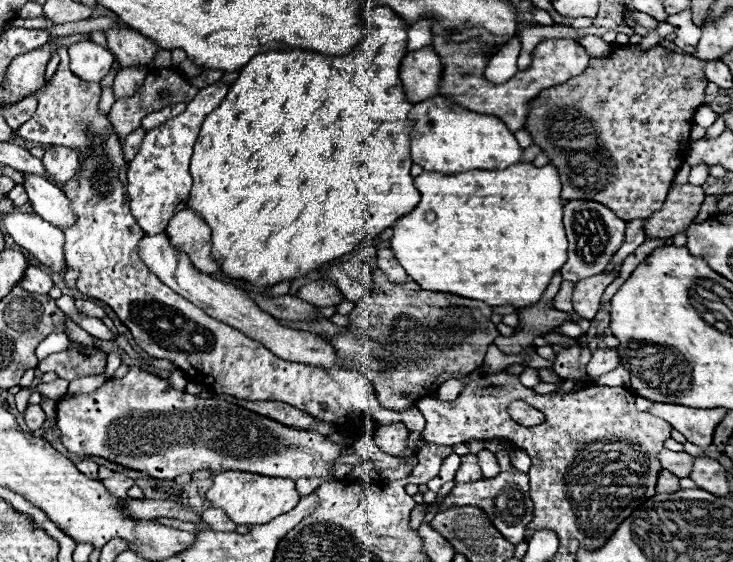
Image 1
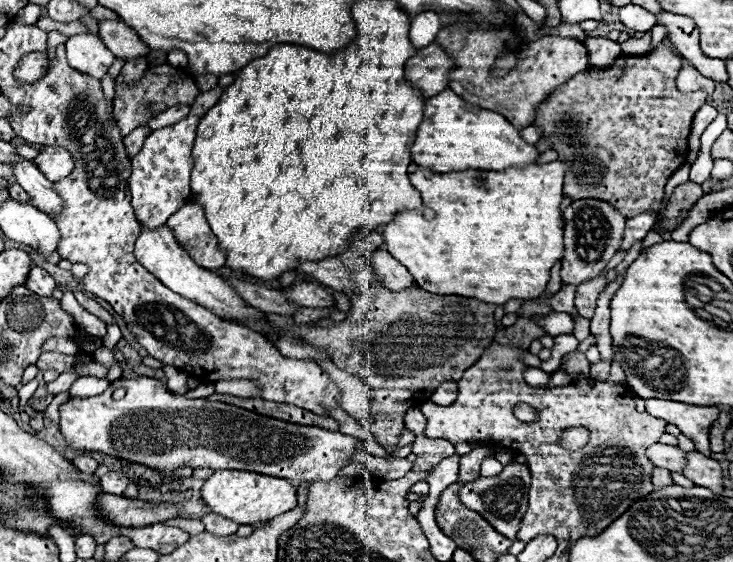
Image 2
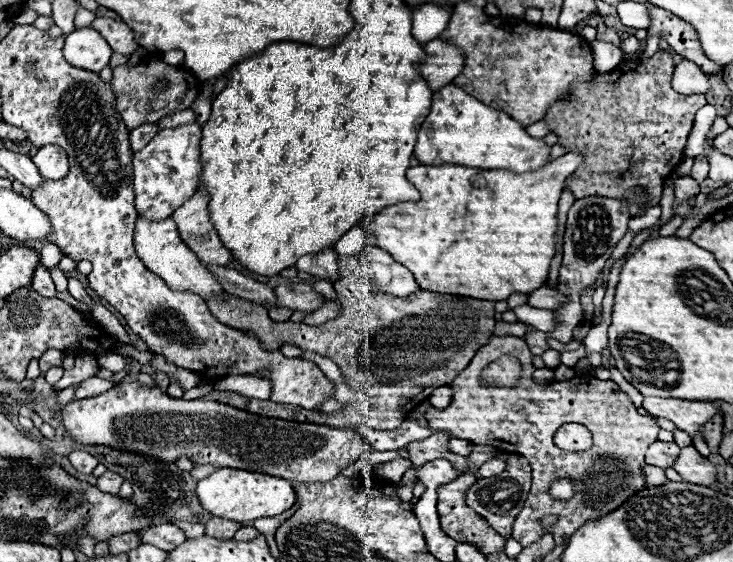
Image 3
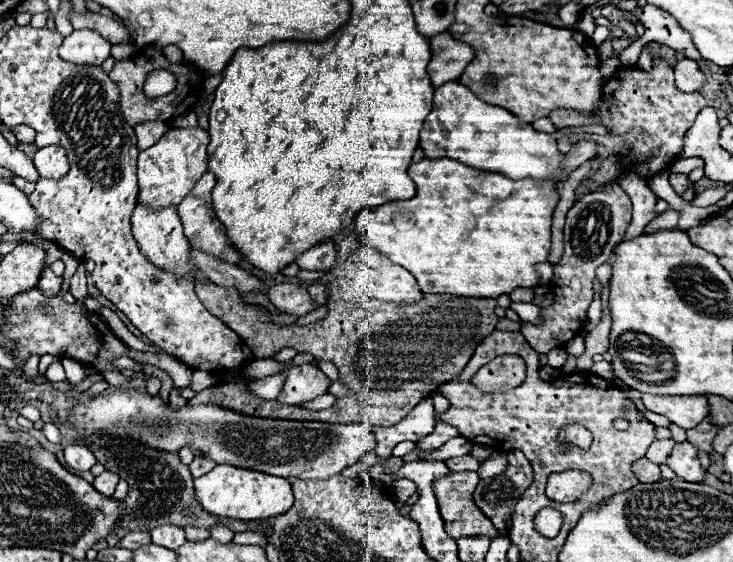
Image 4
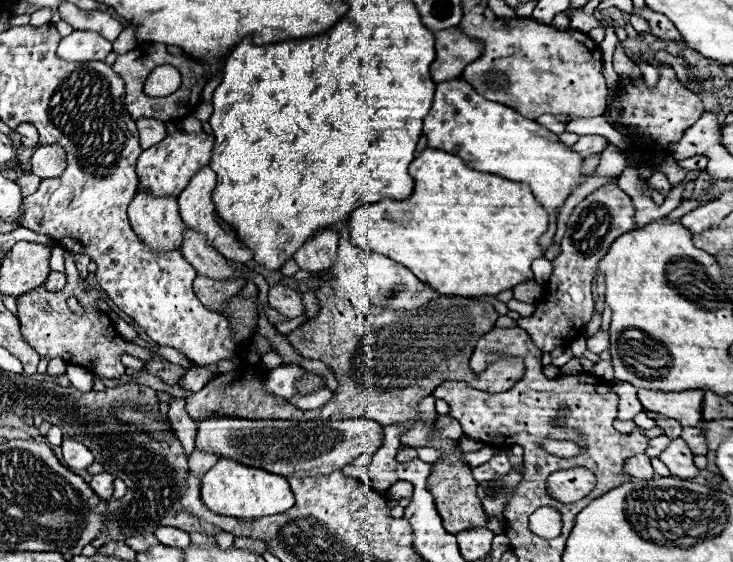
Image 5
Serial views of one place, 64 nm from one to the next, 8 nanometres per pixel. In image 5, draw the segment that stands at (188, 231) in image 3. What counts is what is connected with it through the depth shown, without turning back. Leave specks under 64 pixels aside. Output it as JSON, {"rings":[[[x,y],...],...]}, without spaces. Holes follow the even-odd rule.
{"rings":[[[210,166],[206,168],[200,168],[192,180],[188,182],[188,186],[178,194],[178,204],[180,204],[180,216],[182,216],[182,222],[196,230],[196,232],[202,232],[206,234],[208,242],[224,256],[224,258],[230,258],[234,262],[248,262],[254,258],[254,252],[238,238],[236,230],[232,226],[228,226],[216,212],[216,206],[212,202],[212,190],[214,190],[214,184],[216,184],[216,174],[210,170]]]}

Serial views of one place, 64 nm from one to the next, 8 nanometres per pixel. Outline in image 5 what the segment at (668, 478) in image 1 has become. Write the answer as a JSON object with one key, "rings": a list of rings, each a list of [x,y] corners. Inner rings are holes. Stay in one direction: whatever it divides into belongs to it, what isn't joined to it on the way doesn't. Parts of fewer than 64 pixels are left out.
{"rings":[[[646,454],[628,458],[626,464],[624,464],[624,472],[628,472],[628,476],[638,478],[638,480],[650,480],[650,478],[654,478],[654,470],[652,470],[650,458]]]}

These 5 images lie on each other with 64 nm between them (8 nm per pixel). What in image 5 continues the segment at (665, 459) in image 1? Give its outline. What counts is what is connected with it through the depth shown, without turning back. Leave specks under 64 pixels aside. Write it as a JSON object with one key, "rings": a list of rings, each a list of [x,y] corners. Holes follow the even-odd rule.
{"rings":[[[656,436],[656,438],[650,438],[650,440],[648,440],[646,454],[648,454],[650,458],[658,458],[658,456],[660,456],[660,452],[668,446],[668,442],[670,442],[670,438],[668,438],[668,436]]]}

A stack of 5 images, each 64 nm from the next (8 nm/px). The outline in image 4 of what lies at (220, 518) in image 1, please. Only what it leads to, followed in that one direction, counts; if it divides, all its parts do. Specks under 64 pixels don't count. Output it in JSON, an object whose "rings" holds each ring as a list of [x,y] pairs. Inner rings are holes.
{"rings":[[[216,524],[212,530],[210,530],[210,534],[212,534],[212,538],[216,538],[220,544],[228,544],[228,542],[232,542],[232,538],[234,538],[234,532],[230,530],[230,528],[226,528],[226,526],[222,526],[222,524]]]}

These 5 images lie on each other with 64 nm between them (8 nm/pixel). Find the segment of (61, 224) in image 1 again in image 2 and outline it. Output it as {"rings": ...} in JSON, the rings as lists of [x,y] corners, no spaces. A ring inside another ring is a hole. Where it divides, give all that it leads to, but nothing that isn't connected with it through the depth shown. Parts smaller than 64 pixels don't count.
{"rings":[[[20,160],[10,164],[10,168],[14,170],[18,184],[30,194],[32,204],[36,208],[40,208],[46,214],[62,210],[60,196],[52,190],[52,182],[44,178],[44,174],[36,168],[36,164],[32,164],[30,160]]]}

